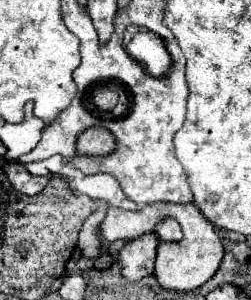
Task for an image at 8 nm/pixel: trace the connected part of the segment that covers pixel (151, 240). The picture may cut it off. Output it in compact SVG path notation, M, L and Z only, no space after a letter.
M144 233L134 241L126 243L118 255L120 273L128 281L140 281L146 275L154 273L154 259L156 259L158 239L154 233Z

